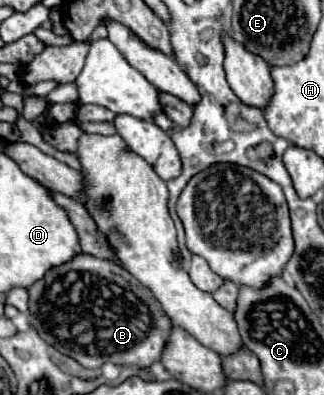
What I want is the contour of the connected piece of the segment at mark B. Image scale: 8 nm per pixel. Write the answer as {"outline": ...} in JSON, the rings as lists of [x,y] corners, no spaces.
{"outline":[[[79,252],[79,256],[75,256],[75,260],[69,260],[67,264],[61,264],[59,268],[49,268],[43,276],[43,280],[37,280],[35,284],[31,284],[29,290],[29,322],[31,326],[39,332],[39,336],[51,344],[55,350],[59,350],[65,356],[71,356],[73,360],[77,360],[81,366],[85,368],[101,368],[101,364],[105,362],[113,362],[113,364],[123,364],[123,366],[149,366],[153,362],[157,362],[161,358],[161,352],[165,348],[165,342],[169,338],[171,332],[171,320],[167,318],[167,314],[161,310],[159,300],[155,300],[155,296],[143,288],[127,270],[123,270],[119,264],[111,262],[111,260],[99,260],[95,256],[87,256],[85,252]]]}

